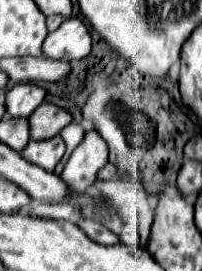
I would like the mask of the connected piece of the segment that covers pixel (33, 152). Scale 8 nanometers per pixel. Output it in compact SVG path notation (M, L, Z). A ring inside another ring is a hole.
M55 136L51 140L41 140L41 142L35 142L31 140L29 146L25 146L25 150L21 152L21 156L31 162L31 164L37 164L41 168L45 168L47 172L53 172L57 162L63 158L65 154L65 142L61 136Z

